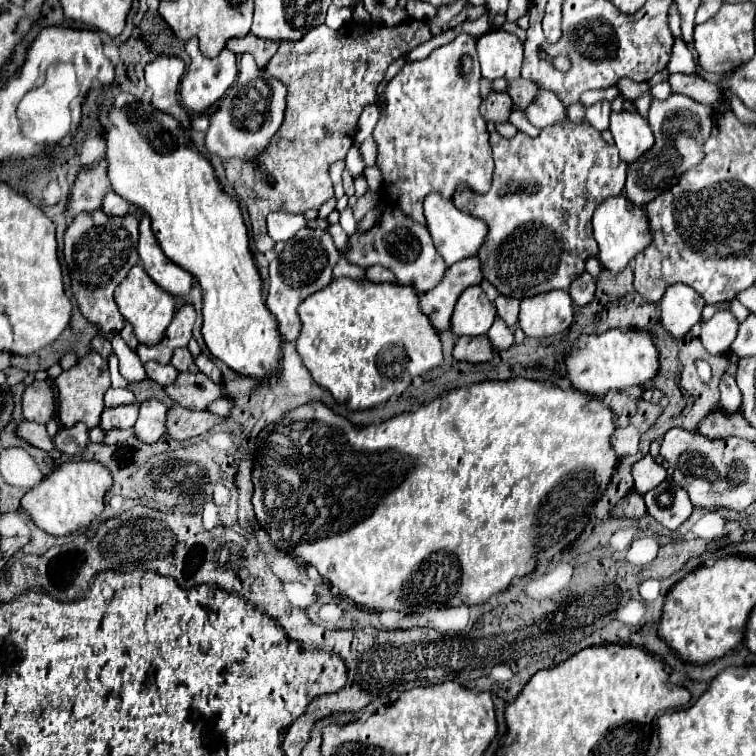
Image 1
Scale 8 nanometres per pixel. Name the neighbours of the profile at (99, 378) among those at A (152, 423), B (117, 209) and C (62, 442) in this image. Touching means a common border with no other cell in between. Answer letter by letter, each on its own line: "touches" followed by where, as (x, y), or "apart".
A: apart
B: apart
C: touches (76, 424)

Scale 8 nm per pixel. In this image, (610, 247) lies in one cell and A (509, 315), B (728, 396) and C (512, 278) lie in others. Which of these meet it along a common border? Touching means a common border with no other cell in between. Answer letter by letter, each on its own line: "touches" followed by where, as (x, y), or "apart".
A: apart
B: apart
C: touches (592, 218)

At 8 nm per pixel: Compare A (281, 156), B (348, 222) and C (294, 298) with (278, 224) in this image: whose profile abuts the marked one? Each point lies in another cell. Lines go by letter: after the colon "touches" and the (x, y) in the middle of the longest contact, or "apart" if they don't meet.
A: touches (274, 212)
B: apart
C: touches (292, 236)

